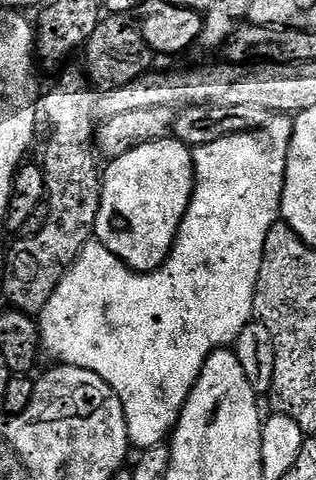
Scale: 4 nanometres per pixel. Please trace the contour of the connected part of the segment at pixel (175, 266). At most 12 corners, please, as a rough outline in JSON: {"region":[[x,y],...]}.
{"region":[[293,117],[193,147],[165,264],[84,244],[40,315],[55,363],[173,435],[255,317]]}

